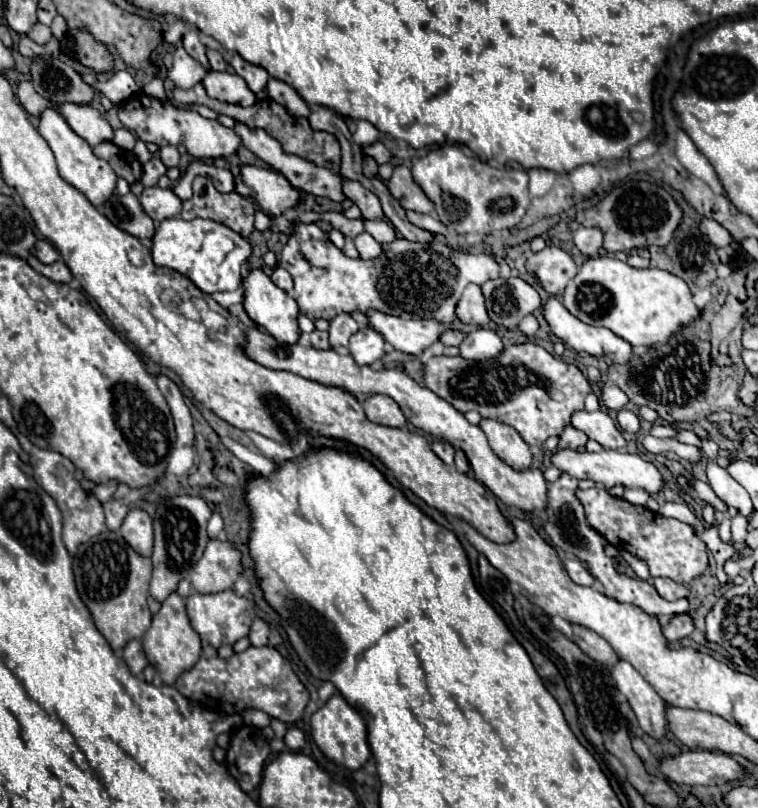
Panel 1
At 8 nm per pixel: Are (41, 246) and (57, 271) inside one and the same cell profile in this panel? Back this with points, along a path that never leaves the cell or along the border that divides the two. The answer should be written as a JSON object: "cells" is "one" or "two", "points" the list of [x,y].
{"cells":"two","points":[[35,255],[42,263],[45,263],[46,265],[51,265],[52,263],[55,263],[60,257]]}

